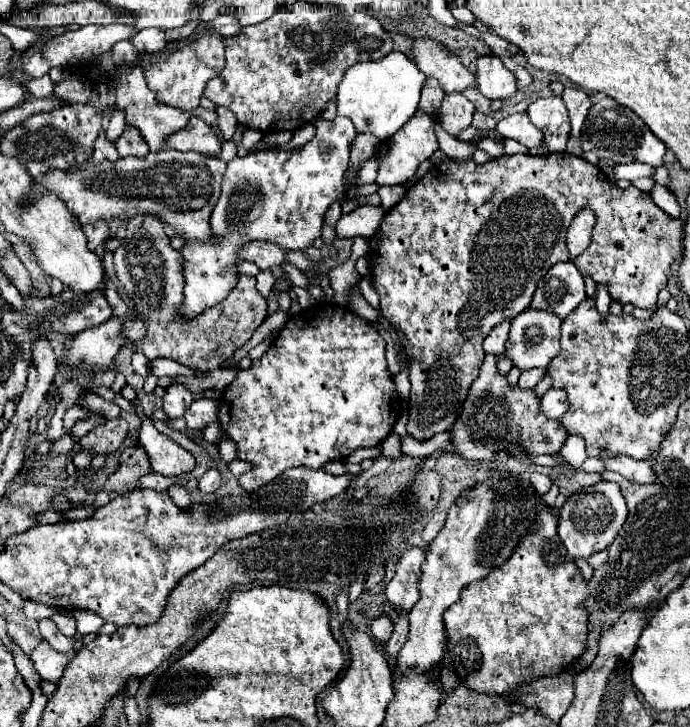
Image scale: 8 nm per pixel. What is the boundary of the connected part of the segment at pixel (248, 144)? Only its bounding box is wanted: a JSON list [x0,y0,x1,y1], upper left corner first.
[240,128,262,150]

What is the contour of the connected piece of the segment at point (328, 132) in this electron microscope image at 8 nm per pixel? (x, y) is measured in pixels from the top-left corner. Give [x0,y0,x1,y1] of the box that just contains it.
[180,116,356,318]

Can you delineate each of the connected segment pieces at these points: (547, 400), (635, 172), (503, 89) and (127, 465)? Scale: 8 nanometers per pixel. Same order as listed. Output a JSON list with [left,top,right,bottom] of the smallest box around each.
[[540,388,568,420],[610,164,652,182],[476,56,516,100],[104,446,152,494]]

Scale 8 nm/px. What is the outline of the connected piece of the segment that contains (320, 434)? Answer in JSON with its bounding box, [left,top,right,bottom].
[218,302,400,492]

